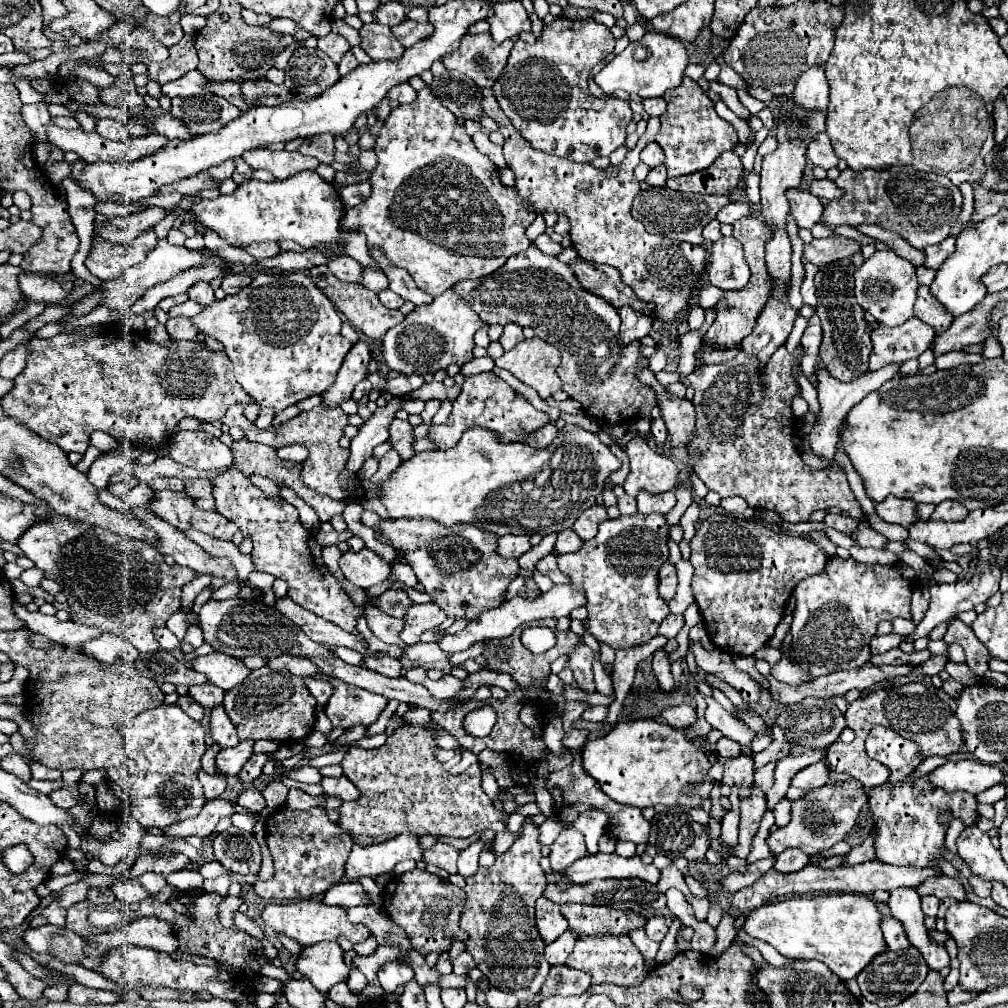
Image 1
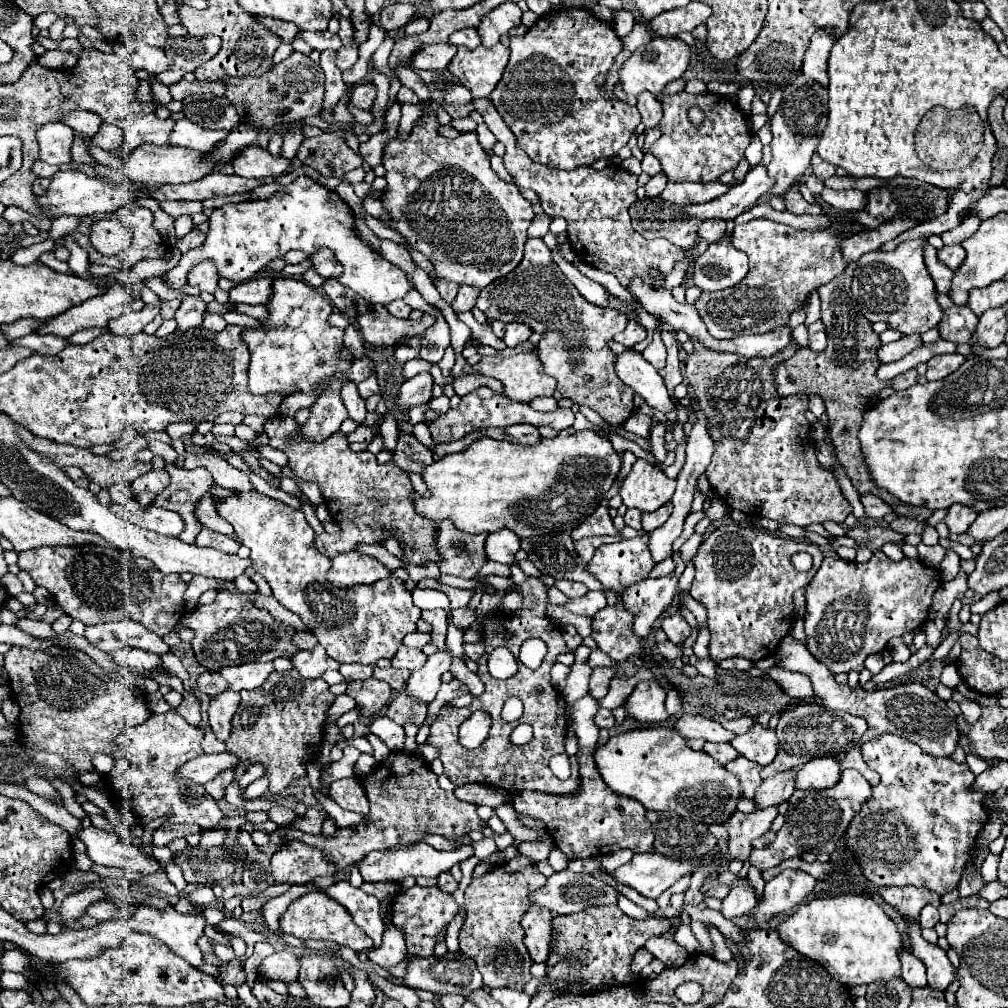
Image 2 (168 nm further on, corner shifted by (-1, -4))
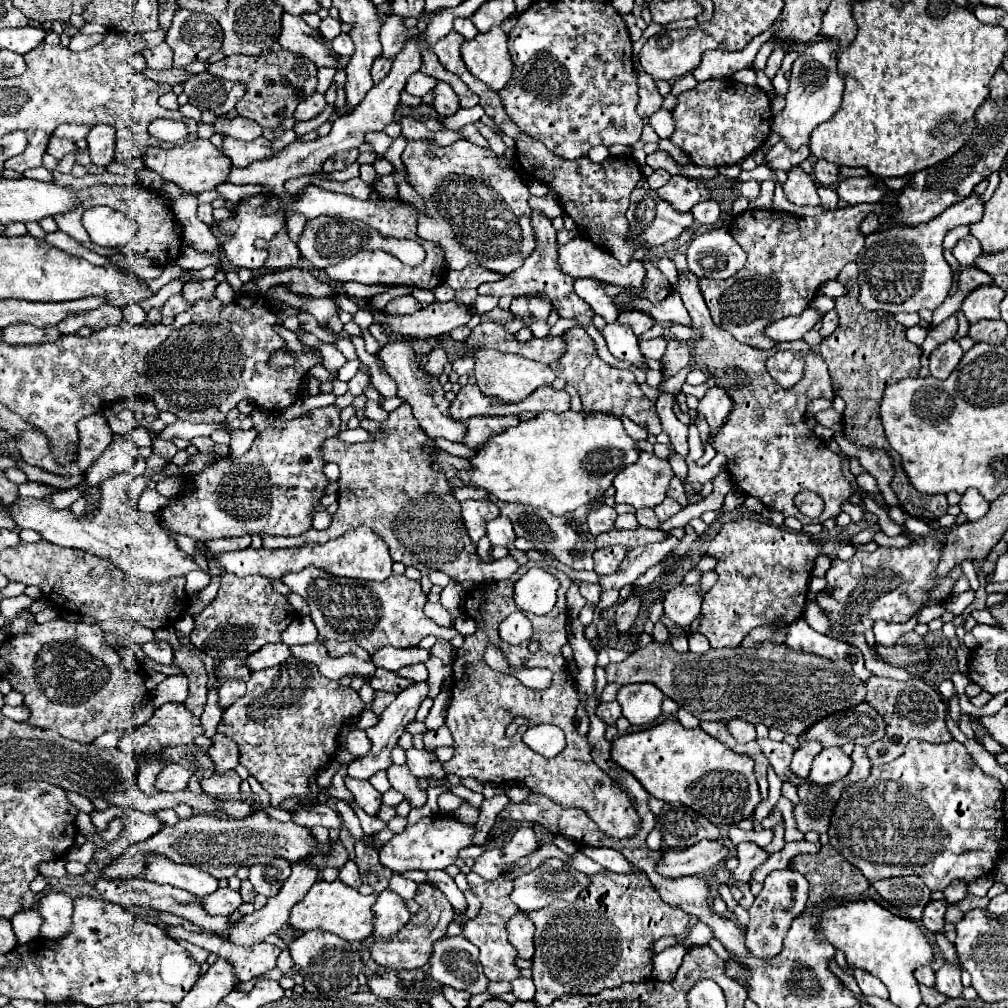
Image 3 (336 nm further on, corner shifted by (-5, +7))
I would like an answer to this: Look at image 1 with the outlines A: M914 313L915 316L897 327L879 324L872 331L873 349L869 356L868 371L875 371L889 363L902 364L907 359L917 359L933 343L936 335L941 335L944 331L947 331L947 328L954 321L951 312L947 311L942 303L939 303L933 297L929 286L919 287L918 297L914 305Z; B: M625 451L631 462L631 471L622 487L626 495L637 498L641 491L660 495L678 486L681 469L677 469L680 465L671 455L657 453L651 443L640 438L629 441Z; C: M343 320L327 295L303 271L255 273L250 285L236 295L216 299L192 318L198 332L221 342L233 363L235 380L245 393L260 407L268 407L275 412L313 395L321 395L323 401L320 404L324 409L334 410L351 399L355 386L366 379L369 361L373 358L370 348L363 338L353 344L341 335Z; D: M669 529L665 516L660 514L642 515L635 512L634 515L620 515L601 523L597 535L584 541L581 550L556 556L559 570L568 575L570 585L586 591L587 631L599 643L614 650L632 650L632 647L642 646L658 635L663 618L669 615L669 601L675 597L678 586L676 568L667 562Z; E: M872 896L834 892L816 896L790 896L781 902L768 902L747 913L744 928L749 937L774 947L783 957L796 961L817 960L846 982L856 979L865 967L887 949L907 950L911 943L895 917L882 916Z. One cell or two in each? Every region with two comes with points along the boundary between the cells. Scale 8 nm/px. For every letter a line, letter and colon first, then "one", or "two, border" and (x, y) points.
A: two, border (914, 316), (927, 322), (936, 334)
B: one
C: two, border (353, 344), (342, 359), (334, 380), (320, 394)
D: two, border (666, 562), (657, 572), (657, 590), (658, 594), (668, 603)
E: two, border (884, 916), (881, 919), (880, 928), (888, 948)

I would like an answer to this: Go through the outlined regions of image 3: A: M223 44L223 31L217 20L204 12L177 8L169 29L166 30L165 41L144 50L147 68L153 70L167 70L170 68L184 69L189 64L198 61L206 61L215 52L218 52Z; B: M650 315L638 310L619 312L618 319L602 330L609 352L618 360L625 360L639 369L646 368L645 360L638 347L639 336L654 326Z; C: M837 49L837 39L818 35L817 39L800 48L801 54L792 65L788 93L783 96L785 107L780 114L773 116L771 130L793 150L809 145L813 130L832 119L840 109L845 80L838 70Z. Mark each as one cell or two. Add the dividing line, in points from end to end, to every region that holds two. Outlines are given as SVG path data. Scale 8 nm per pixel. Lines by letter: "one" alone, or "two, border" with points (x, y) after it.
A: two, border (165, 41), (172, 51), (173, 66)
B: two, border (617, 321), (628, 325), (638, 337)
C: one

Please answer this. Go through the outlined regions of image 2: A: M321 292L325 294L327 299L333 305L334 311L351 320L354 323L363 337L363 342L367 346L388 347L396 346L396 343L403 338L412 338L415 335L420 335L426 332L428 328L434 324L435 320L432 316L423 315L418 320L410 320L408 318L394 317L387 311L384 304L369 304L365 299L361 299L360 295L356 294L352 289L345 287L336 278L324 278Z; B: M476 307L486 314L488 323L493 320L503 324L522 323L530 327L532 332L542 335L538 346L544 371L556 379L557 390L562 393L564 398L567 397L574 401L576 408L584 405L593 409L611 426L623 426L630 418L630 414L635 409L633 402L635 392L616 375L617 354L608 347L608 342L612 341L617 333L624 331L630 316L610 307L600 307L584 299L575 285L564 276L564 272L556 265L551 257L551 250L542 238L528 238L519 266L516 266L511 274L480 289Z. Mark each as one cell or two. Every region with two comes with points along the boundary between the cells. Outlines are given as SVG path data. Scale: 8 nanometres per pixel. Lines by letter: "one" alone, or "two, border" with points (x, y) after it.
A: one
B: one

